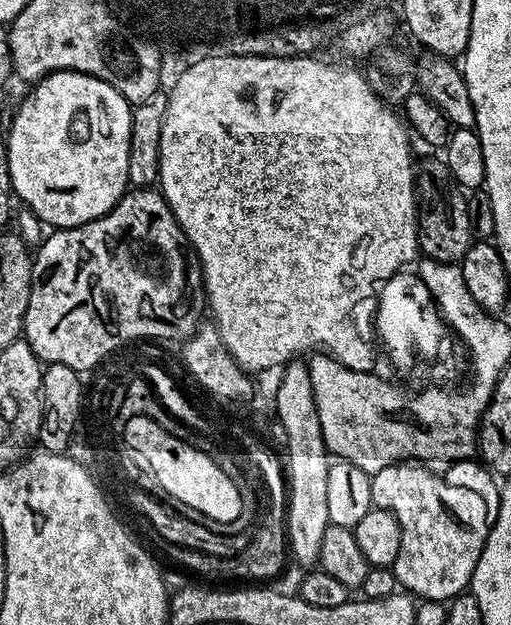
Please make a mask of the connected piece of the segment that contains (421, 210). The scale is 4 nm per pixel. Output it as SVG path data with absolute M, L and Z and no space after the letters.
M447 162L419 163L416 171L416 205L418 207L418 229L420 232L420 250L424 258L433 258L435 262L459 264L473 244L470 232L470 216L468 215L468 199L465 191L454 180Z

